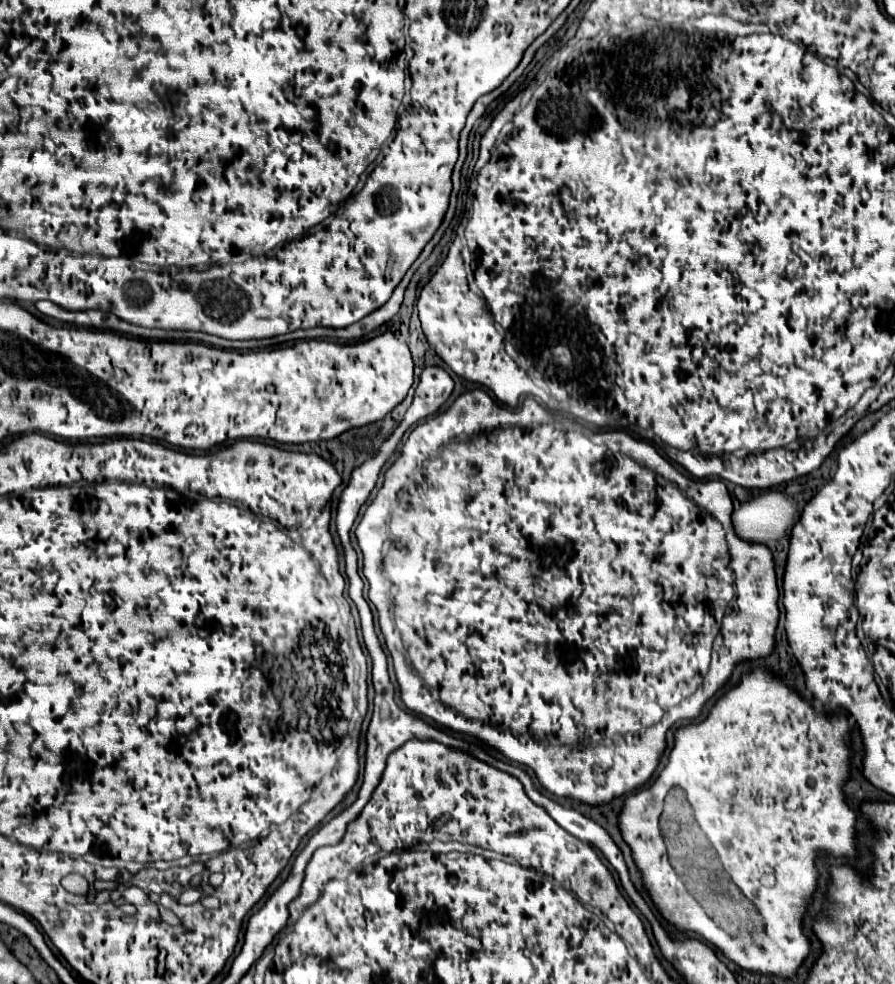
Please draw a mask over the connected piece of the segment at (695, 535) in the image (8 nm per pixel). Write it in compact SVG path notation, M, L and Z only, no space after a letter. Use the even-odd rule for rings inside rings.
M475 389L475 391L467 391L463 395L459 395L453 405L435 415L433 419L427 419L425 423L419 423L417 427L411 429L405 445L401 447L401 453L399 457L395 459L395 463L385 471L385 483L383 487L379 489L377 497L373 499L373 503L365 509L363 513L363 519L361 523L357 525L355 529L355 537L357 537L357 545L363 553L363 575L367 577L369 581L369 599L371 603L375 605L377 613L379 613L379 627L385 635L385 645L393 657L393 667L395 667L395 677L397 677L397 683L399 683L399 691L401 691L401 701L405 703L405 707L409 711L413 711L415 715L421 715L421 717L429 717L433 719L437 725L441 727L447 727L455 733L465 733L465 735L471 735L471 737L477 737L479 741L483 741L485 745L497 749L501 755L505 755L507 759L515 761L515 763L521 763L521 765L527 765L529 769L533 769L537 781L553 795L557 797L571 797L571 799L577 799L585 805L591 805L591 807L599 807L599 805L605 805L605 803L611 803L615 797L621 797L633 789L639 789L643 787L653 771L657 769L659 765L659 759L667 747L667 731L675 724L685 721L693 720L699 713L701 713L701 707L729 681L733 669L737 663L745 663L745 661L757 661L757 653L761 653L761 659L763 657L769 657L773 651L775 651L775 629L777 629L777 621L779 621L779 609L777 609L777 597L779 597L779 591L777 591L777 583L775 583L775 565L773 565L773 555L771 555L771 549L767 545L761 545L761 543L753 543L753 541L745 541L741 537L737 537L737 533L733 531L733 521L731 521L731 513L733 513L733 501L727 493L727 487L723 481L719 479L709 479L709 481L691 481L689 477L685 477L679 469L675 469L669 461L665 461L653 445L645 443L643 439L635 439L631 437L629 433L625 431L591 431L583 425L579 425L575 419L566 417L565 411L559 413L551 413L547 411L545 407L541 407L539 403L527 399L523 403L521 409L513 411L509 407L503 407L499 405L497 401L493 401L485 391L481 389ZM467 437L473 437L473 443L467 441ZM729 529L731 529L731 553L729 553L729 543L727 543L727 535L729 535ZM723 531L723 539L717 539L715 535ZM659 723L659 731L657 733L649 733L649 731L643 731L643 729L649 729L653 725Z

